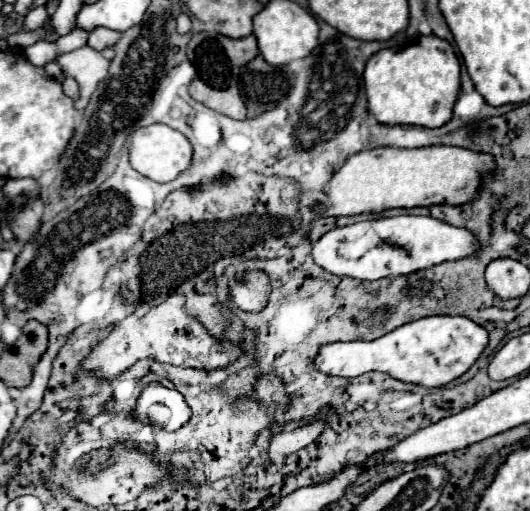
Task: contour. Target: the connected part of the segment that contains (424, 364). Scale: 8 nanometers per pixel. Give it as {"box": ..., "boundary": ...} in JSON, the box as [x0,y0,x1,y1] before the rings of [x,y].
{"box":[314,317,488,387],"boundary":[[[426,317],[406,323],[388,335],[374,341],[330,343],[318,351],[314,365],[340,377],[358,377],[368,371],[384,371],[404,383],[416,383],[424,387],[442,387],[462,373],[480,357],[488,343],[488,333],[468,317]]]}

